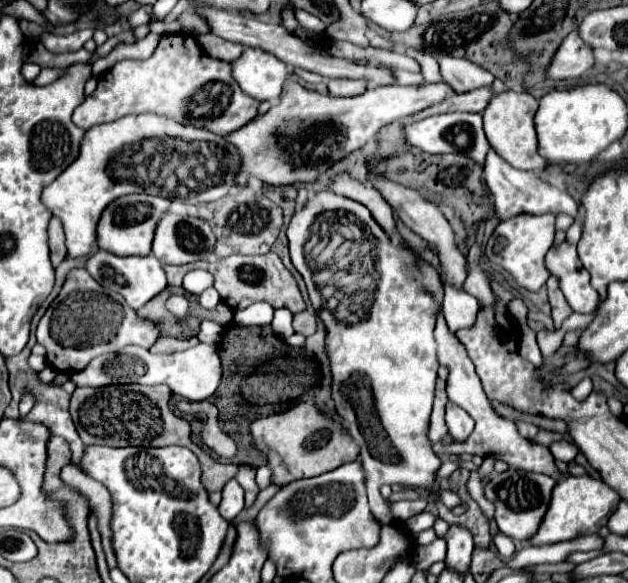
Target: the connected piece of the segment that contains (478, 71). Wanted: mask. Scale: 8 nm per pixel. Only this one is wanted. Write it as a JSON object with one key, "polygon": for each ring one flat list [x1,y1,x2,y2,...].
{"polygon":[[442,55,438,59,440,63,440,75,454,87,456,93,466,93,478,87,492,85,494,75,480,65,468,61,468,59,458,59,458,57,446,57]]}

